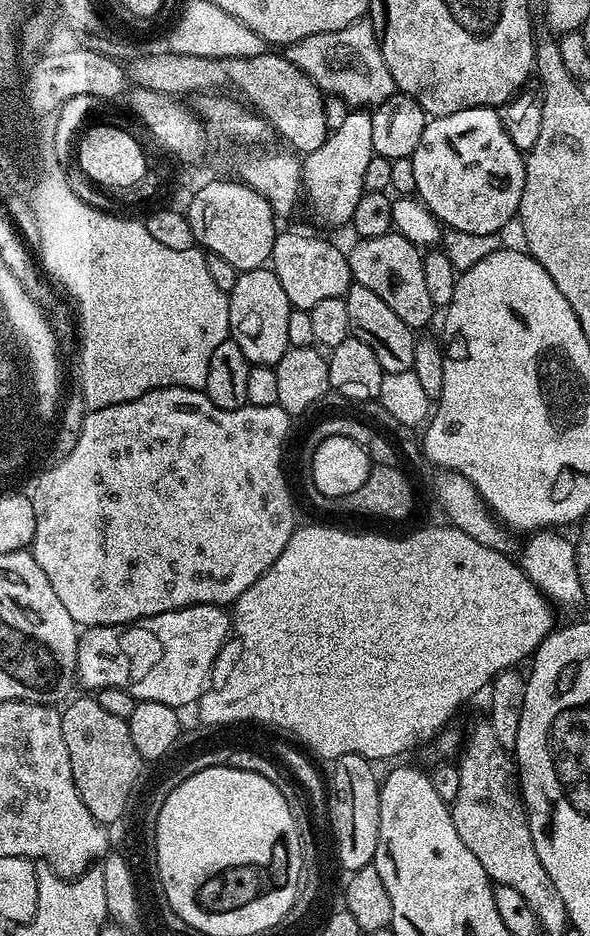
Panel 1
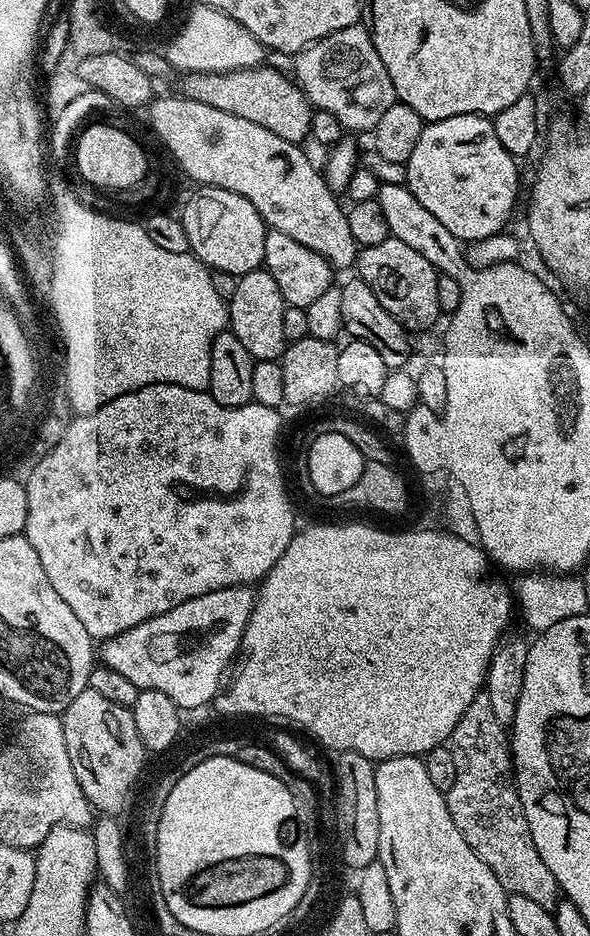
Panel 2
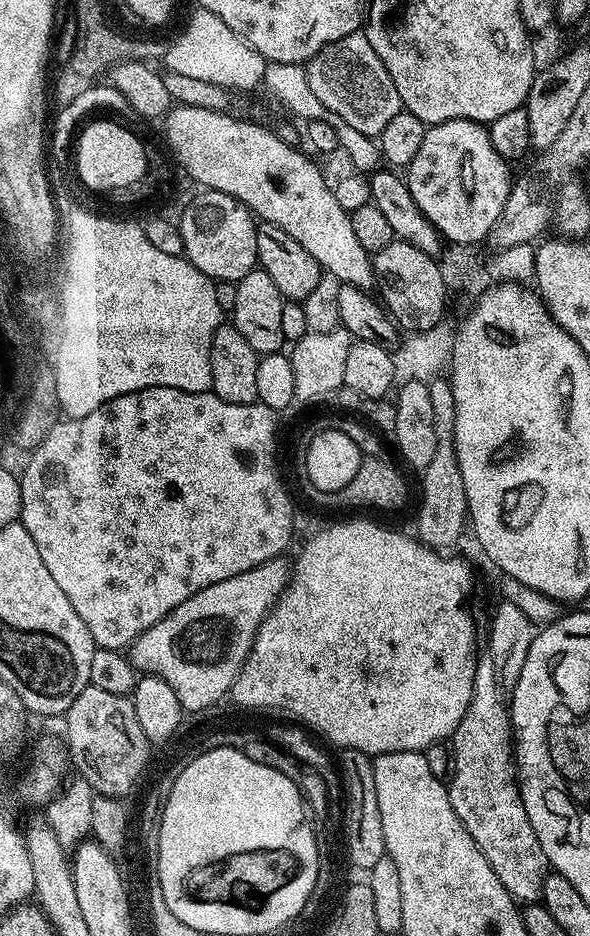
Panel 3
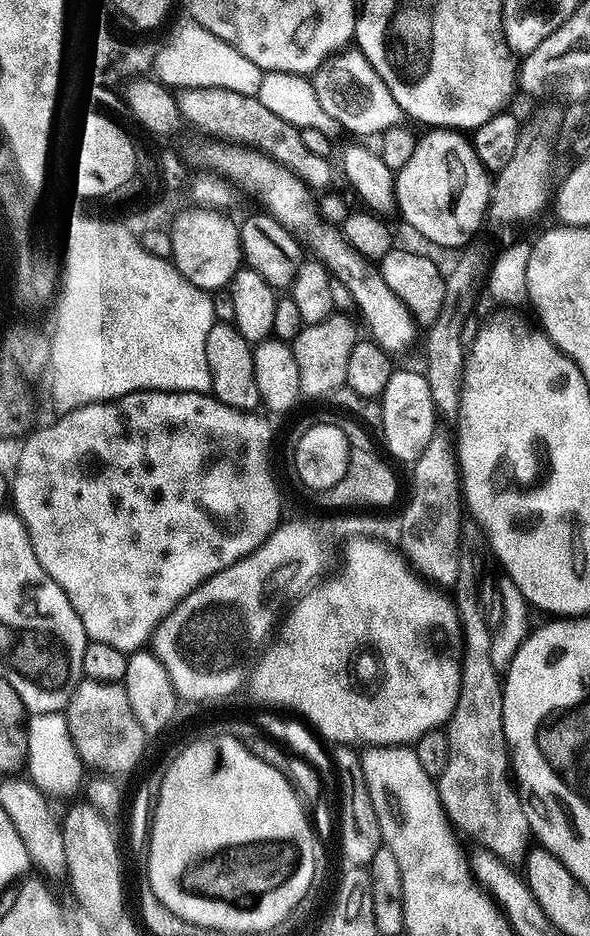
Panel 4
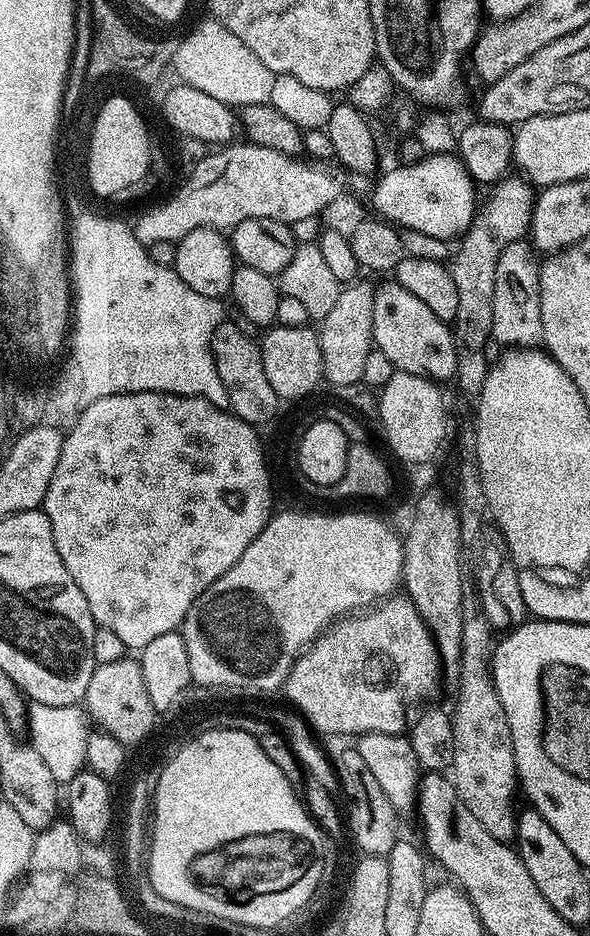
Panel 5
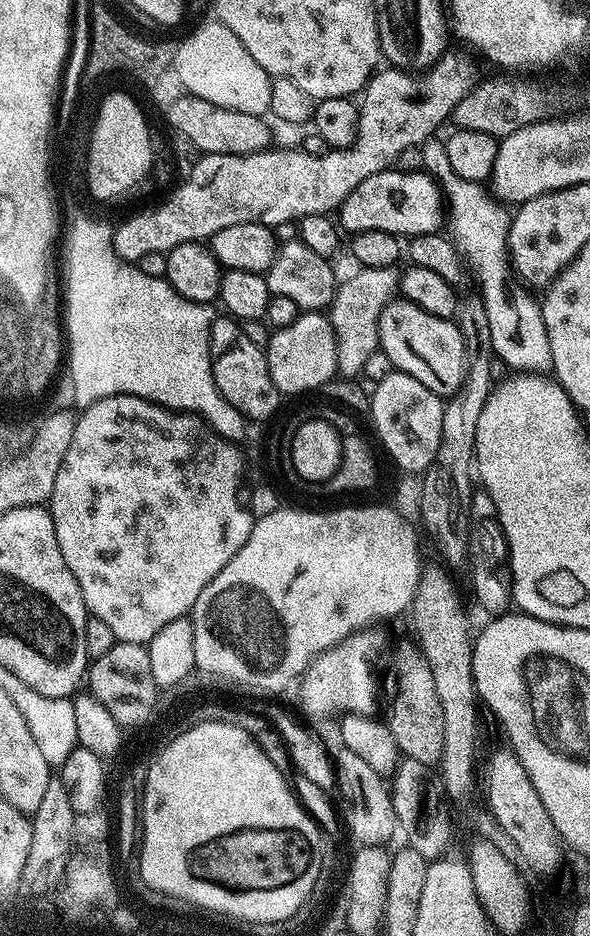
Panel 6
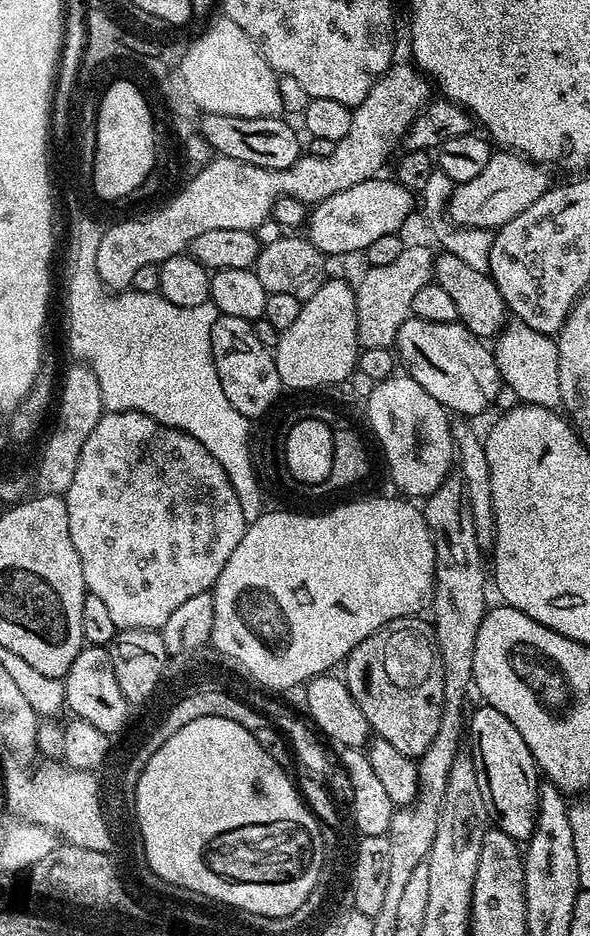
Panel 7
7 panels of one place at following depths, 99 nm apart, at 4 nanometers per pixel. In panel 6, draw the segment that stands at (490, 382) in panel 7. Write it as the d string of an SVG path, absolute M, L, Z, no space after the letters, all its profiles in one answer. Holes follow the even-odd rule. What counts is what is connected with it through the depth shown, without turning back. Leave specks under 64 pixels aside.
M403 298L392 300L382 312L379 351L390 358L395 371L418 379L426 389L441 398L455 395L468 373L468 351L458 325L452 320L426 314L426 310Z

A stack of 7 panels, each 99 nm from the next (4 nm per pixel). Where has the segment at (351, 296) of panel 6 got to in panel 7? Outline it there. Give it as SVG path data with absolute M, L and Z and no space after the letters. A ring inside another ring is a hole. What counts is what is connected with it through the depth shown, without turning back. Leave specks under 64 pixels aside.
M409 243L395 262L387 266L371 266L360 284L355 285L361 349L392 348L395 345L402 322L412 316L414 294L418 294L422 286L433 283L433 261L434 252L426 245Z

